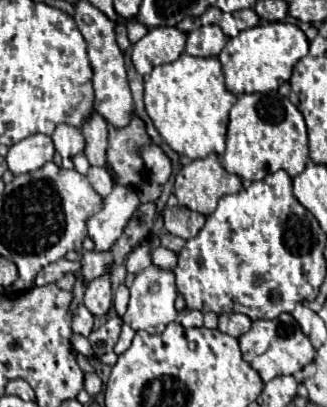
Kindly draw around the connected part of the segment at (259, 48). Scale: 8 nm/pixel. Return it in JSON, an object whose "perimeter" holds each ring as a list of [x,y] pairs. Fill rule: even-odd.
{"perimeter":[[[259,23],[229,39],[223,47],[219,61],[225,73],[225,85],[233,95],[243,93],[269,93],[277,91],[289,81],[295,63],[309,51],[305,33],[293,23]]]}

